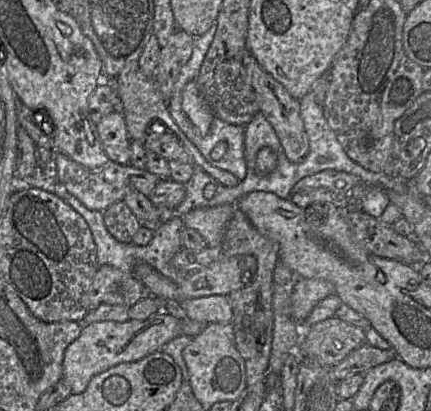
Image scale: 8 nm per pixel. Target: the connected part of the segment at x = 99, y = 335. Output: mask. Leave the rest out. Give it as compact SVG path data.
M159 311L148 319L125 322L100 321L83 326L79 337L65 350L62 379L72 394L84 392L93 376L125 362L138 361L152 354L174 338L186 335L196 337L206 327L206 323L177 318L167 312Z

